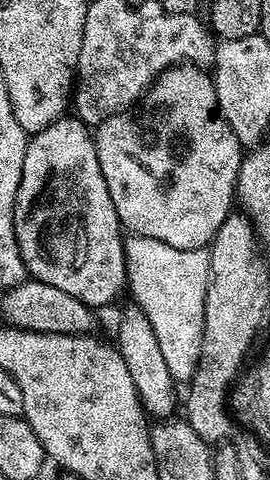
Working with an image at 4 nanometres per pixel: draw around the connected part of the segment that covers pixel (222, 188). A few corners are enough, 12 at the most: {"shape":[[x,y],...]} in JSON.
{"shape":[[203,67],[93,131],[123,231],[213,242],[244,155]]}

